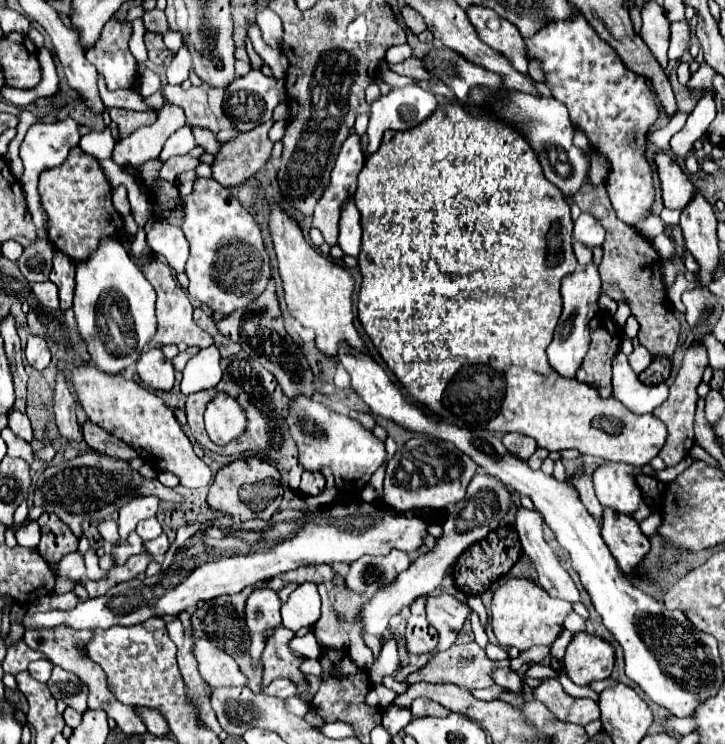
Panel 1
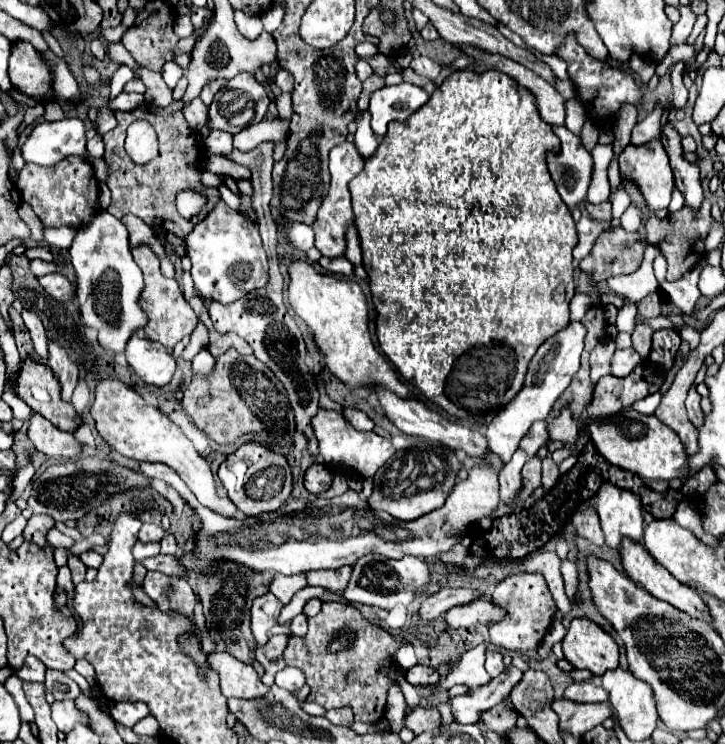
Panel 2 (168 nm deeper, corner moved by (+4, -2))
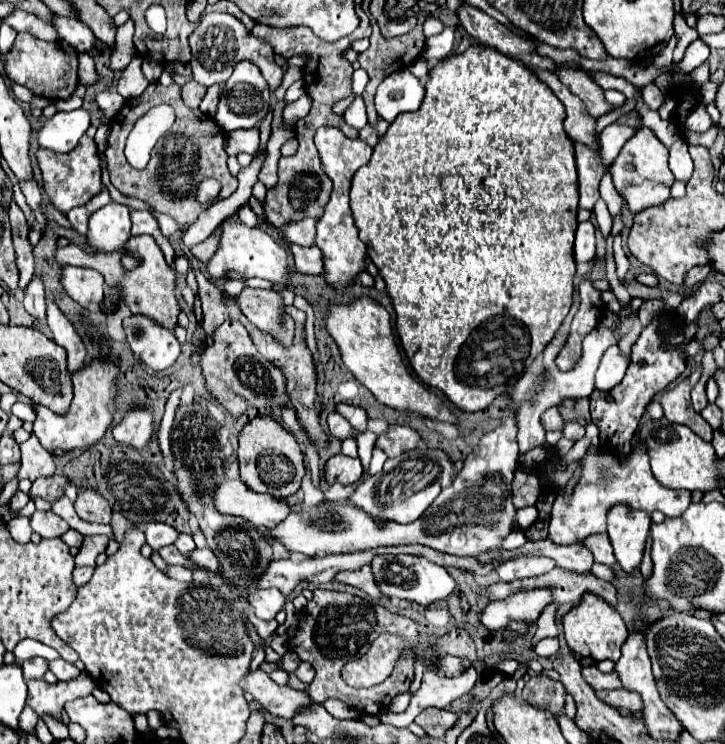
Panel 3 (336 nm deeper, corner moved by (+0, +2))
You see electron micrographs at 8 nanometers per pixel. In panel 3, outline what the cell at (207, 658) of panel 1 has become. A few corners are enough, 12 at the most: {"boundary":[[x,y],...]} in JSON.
{"boundary":[[249,671],[241,689],[267,713],[289,719],[309,695]]}

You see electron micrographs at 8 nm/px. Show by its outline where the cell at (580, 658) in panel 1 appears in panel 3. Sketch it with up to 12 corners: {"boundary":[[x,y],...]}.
{"boundary":[[595,595],[563,617],[581,657],[617,661],[629,637],[619,613]]}

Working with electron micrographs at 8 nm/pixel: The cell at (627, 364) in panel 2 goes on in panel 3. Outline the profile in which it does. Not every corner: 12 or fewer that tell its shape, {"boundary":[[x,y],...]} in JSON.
{"boundary":[[609,347],[599,363],[595,387],[611,391],[623,379],[629,357]]}

